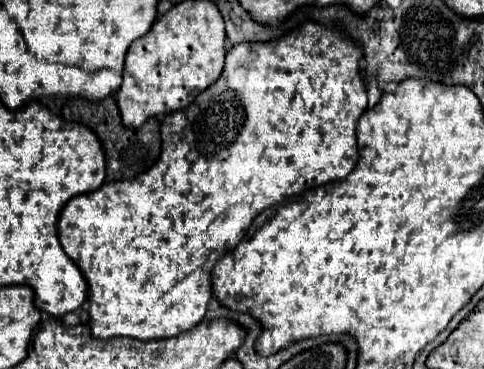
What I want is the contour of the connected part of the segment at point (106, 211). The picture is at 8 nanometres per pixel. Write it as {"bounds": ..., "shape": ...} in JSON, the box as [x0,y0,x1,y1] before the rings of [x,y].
{"bounds":[58,22,368,340],"shape":[[[306,22],[300,28],[288,32],[280,40],[272,40],[272,44],[236,44],[226,52],[226,64],[216,84],[198,94],[192,106],[184,110],[170,112],[162,122],[162,154],[158,162],[146,170],[144,174],[132,180],[116,180],[106,182],[102,188],[74,196],[58,218],[58,238],[64,252],[78,264],[90,288],[90,328],[96,338],[114,338],[114,336],[130,336],[136,340],[156,340],[156,338],[172,338],[196,326],[208,308],[212,298],[212,268],[226,252],[236,248],[236,244],[244,238],[244,232],[252,224],[252,220],[266,208],[280,204],[282,200],[310,190],[314,186],[328,184],[332,180],[346,178],[358,164],[358,142],[356,142],[356,124],[358,118],[368,108],[366,86],[360,76],[360,64],[364,50],[358,44],[352,44],[344,32],[336,26],[326,26],[318,22]]]}

